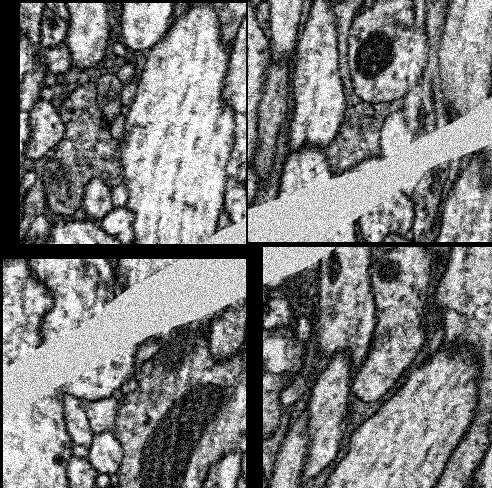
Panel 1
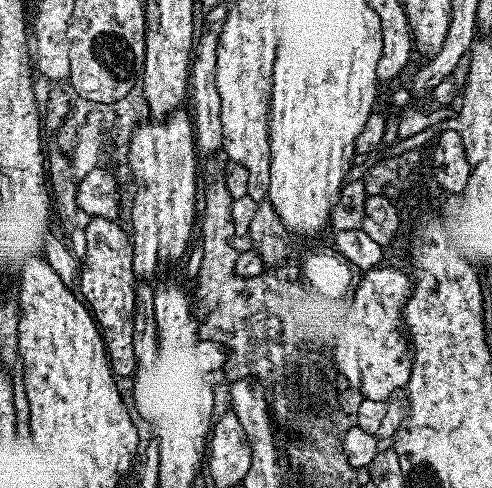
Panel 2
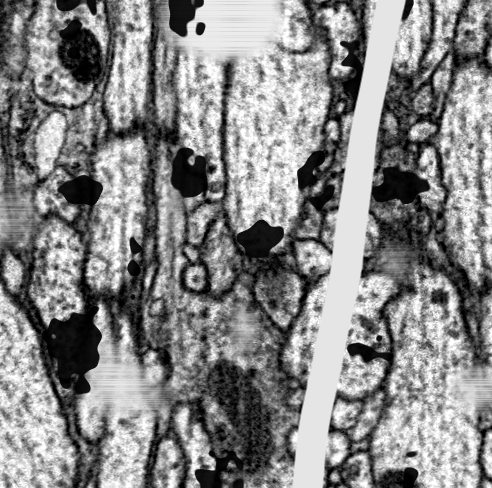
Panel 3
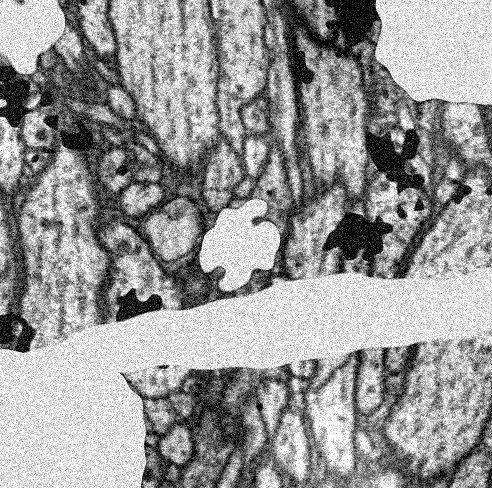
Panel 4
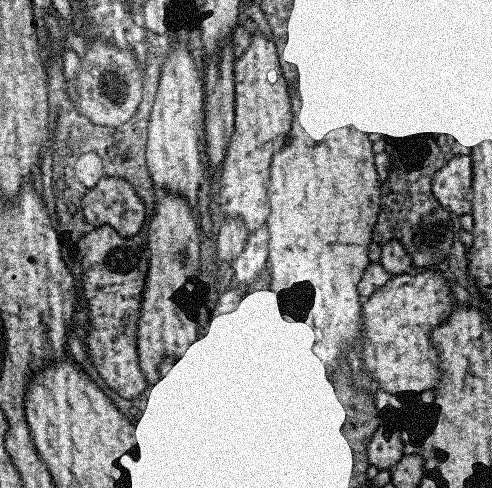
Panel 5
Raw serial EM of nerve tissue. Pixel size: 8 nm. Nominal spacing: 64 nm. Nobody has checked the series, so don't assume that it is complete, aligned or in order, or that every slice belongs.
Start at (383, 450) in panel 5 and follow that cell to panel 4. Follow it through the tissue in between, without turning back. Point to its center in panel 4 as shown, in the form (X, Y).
(178, 448)

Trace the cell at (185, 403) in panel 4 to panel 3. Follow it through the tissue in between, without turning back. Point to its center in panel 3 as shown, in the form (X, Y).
(295, 399)

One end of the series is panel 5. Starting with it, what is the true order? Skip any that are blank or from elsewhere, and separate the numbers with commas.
5, 1, 3, 2, 4

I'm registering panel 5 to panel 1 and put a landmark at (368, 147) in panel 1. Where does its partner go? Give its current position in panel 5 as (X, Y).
(117, 173)

